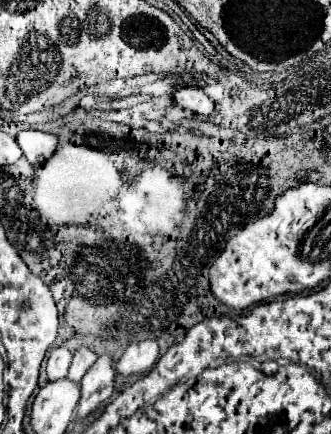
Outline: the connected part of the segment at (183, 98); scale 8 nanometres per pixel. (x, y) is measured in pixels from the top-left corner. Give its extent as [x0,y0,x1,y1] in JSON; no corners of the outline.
[174,88,214,116]

